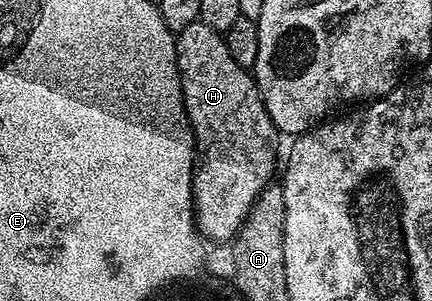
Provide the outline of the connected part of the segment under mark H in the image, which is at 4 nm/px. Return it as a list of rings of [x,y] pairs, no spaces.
[[[199,20],[179,30],[176,63],[184,110],[196,138],[198,157],[192,172],[196,228],[205,239],[227,243],[235,239],[254,200],[273,181],[272,173],[277,173],[278,131],[266,112],[255,77],[230,56],[221,31]]]

